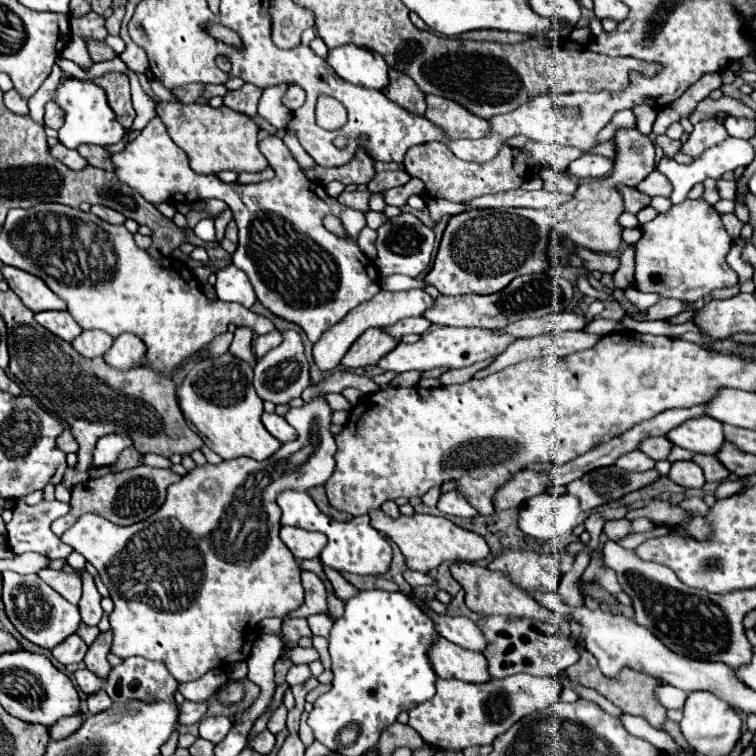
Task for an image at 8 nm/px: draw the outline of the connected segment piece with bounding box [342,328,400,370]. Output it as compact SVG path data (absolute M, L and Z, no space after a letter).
M370 328L366 330L342 358L342 364L352 368L364 368L368 364L378 364L394 346L398 346L398 338L390 336L384 328Z

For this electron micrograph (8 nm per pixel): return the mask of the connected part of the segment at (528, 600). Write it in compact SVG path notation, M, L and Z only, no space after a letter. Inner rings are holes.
M458 562L452 564L452 576L462 584L462 588L466 590L466 606L472 612L478 612L482 616L512 616L512 618L528 618L528 620L540 620L540 622L548 622L548 624L556 624L558 628L562 628L564 620L558 618L556 612L552 612L550 608L538 604L528 592L522 592L518 586L514 586L502 572L490 572L488 568L476 566L476 564L466 564L466 562Z

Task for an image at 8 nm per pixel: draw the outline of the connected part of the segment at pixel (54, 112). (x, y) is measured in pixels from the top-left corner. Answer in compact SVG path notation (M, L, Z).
M48 102L46 104L46 116L44 116L44 122L48 128L54 128L54 130L60 130L62 124L64 124L64 116L62 116L62 110L54 104L54 102Z

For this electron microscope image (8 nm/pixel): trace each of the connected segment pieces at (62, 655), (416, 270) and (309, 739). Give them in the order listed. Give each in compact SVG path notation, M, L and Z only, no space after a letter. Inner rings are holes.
M72 634L72 636L68 636L66 642L60 642L60 644L52 650L52 656L54 656L60 664L68 666L68 664L74 664L74 662L82 662L86 650L88 650L88 646L84 644L84 640L82 640L78 634Z
M400 212L398 216L388 218L376 230L376 234L378 234L378 238L376 238L376 250L378 250L376 268L378 268L380 276L406 274L406 276L416 278L418 274L422 274L428 268L432 248L434 248L434 232L432 232L432 228L424 226L422 220L418 220L414 214Z
M302 712L302 720L300 720L300 740L304 742L304 746L310 746L314 742L314 736L310 732L310 726L306 724L308 720L308 712Z

